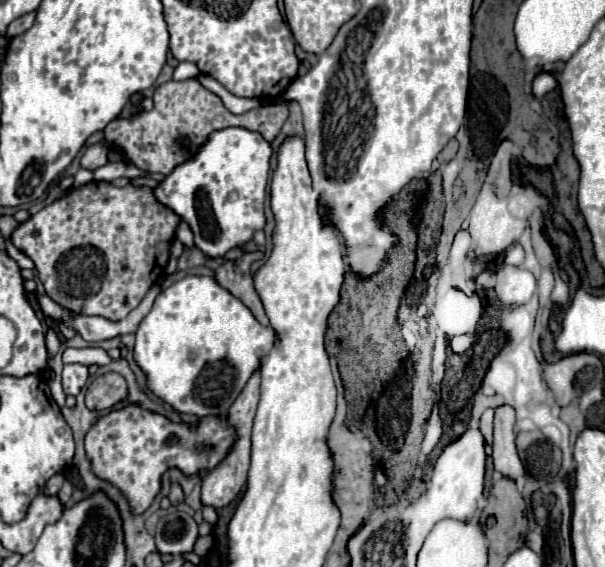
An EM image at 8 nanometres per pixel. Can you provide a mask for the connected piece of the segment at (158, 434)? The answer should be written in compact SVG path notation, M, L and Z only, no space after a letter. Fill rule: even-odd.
M126 405L98 417L84 437L84 447L94 475L114 485L126 497L132 515L140 515L160 493L162 473L166 469L182 469L186 477L214 471L214 467L230 455L234 439L238 439L238 431L234 431L234 427L218 415L200 419L196 427L190 427L186 423L174 423L168 417L152 413L140 405Z

